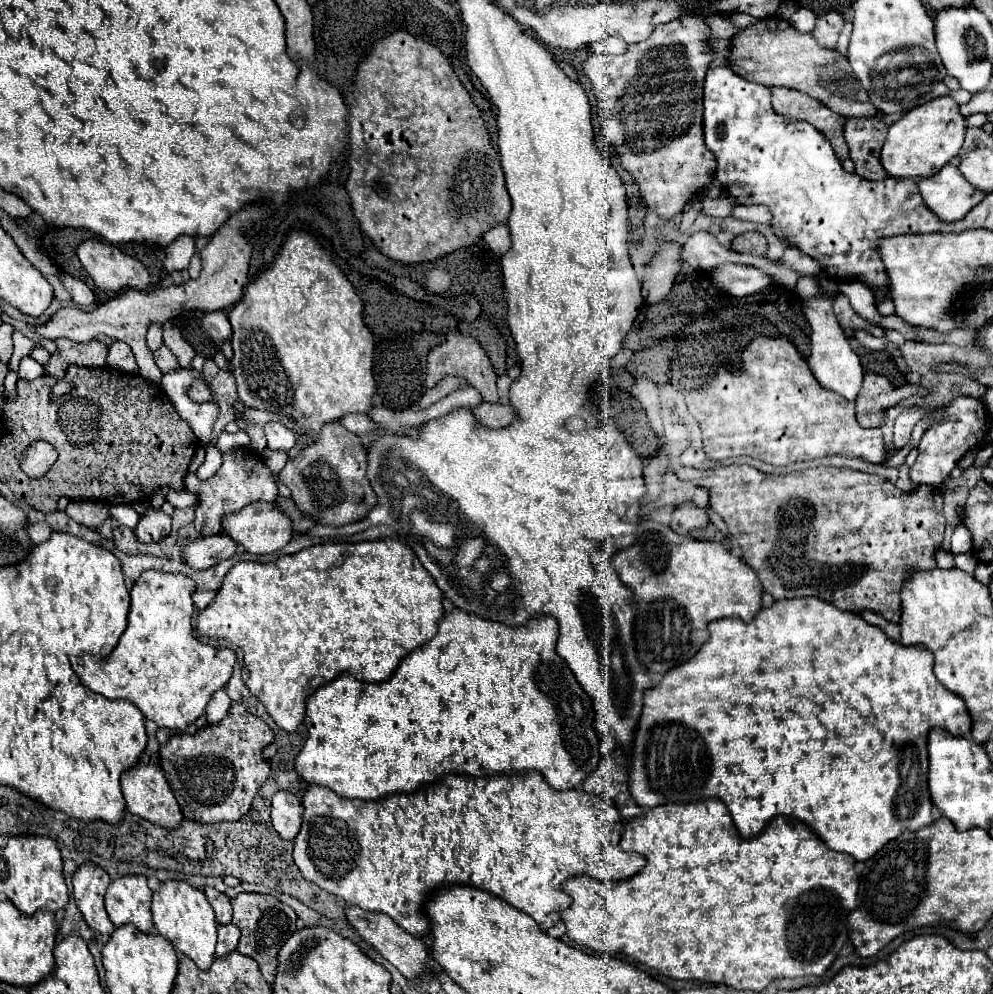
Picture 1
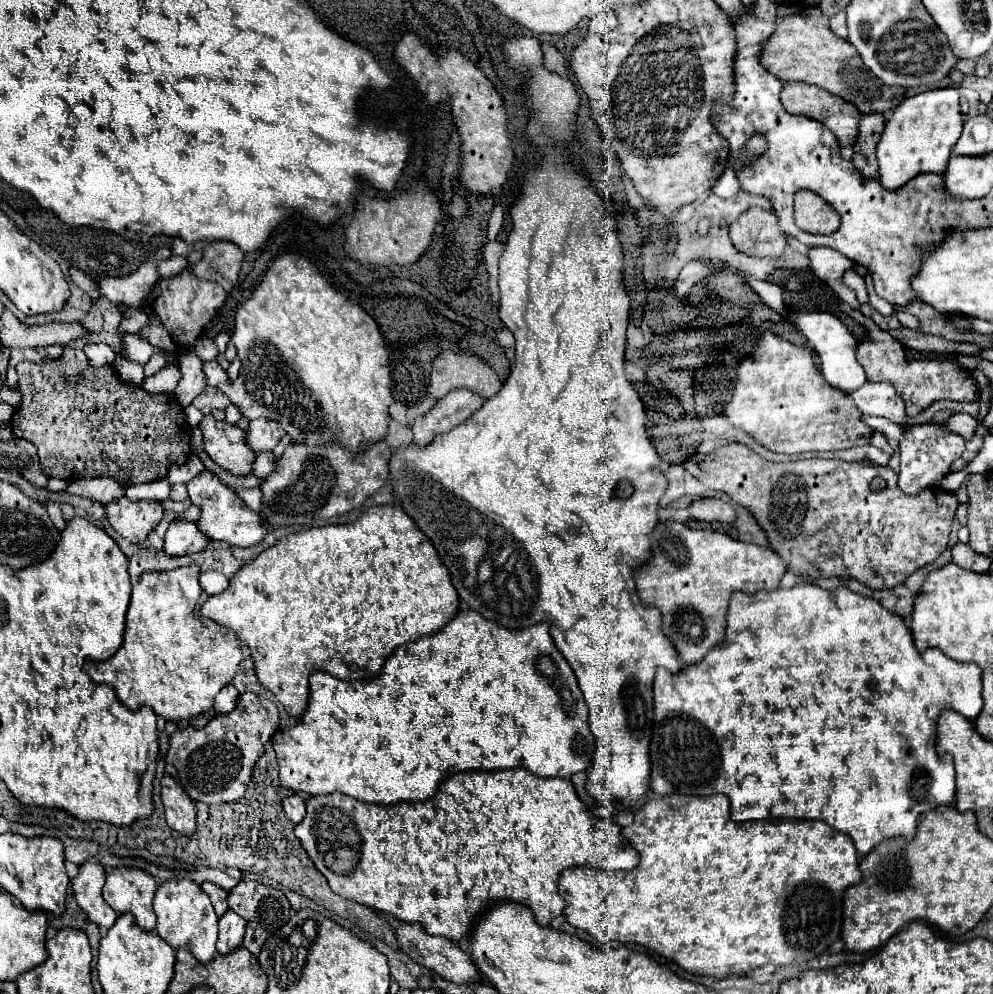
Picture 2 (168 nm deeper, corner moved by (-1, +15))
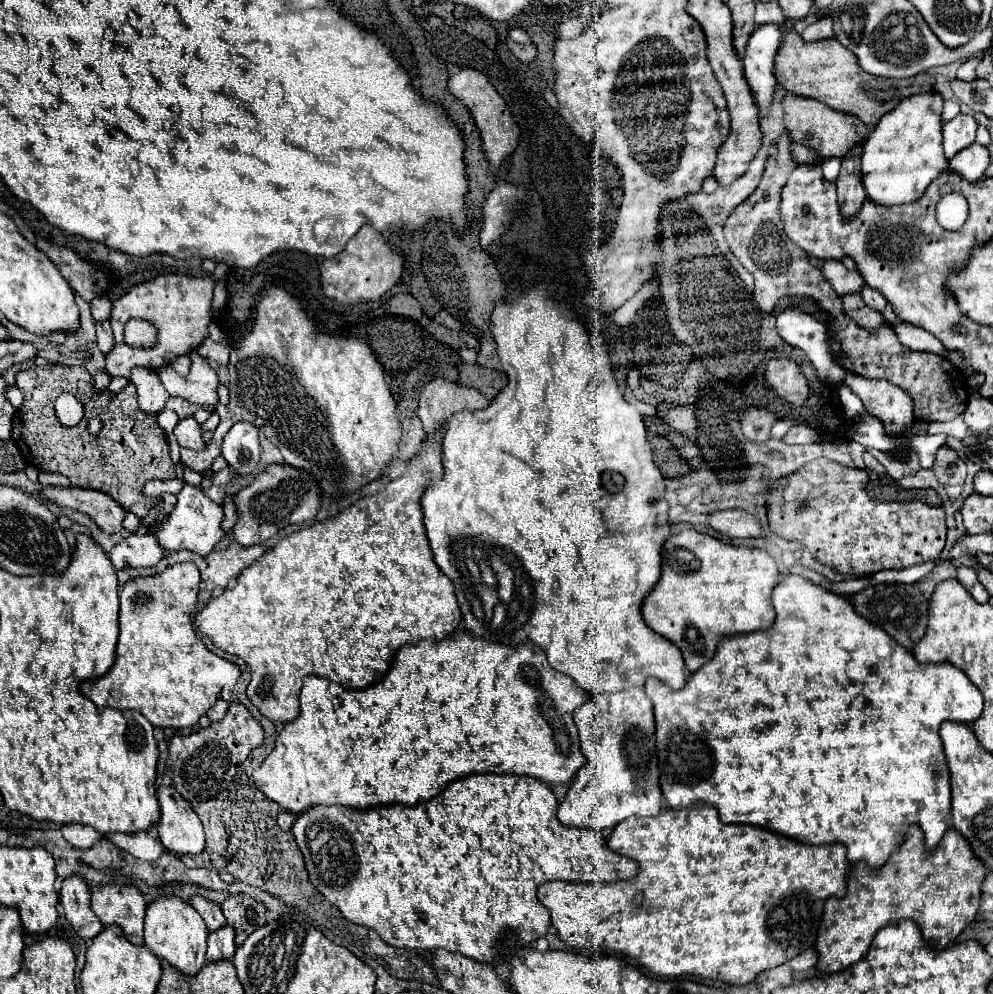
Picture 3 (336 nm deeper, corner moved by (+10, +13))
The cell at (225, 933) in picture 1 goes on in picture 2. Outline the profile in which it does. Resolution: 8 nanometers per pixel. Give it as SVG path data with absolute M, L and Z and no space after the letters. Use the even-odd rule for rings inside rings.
M227 911L221 919L219 919L219 939L217 939L217 951L229 953L231 949L241 947L243 941L243 933L245 933L245 921L243 917L239 917L233 911Z

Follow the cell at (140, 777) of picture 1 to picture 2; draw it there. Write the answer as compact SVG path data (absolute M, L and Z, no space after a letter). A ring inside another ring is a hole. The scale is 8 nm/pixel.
M163 775L161 779L161 803L165 807L167 825L171 829L181 835L195 831L195 805L169 775Z

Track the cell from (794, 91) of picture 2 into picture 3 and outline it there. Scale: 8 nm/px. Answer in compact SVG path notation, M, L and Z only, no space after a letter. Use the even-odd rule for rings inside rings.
M788 93L782 101L782 107L784 107L784 125L792 141L818 151L818 155L824 159L844 157L850 153L854 145L862 145L868 137L868 127L860 119L856 119L854 115L844 115L836 109L830 109L818 99L808 99L808 97L798 97Z

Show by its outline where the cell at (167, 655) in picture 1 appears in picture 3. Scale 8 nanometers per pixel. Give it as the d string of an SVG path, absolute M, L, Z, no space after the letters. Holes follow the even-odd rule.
M176 563L166 571L150 577L134 577L120 591L120 641L116 647L116 661L112 669L92 681L84 681L80 691L96 705L96 709L134 709L140 711L154 727L192 727L210 707L214 707L220 691L240 679L240 669L210 653L198 631L192 625L192 613L196 611L200 589L200 571L194 563Z

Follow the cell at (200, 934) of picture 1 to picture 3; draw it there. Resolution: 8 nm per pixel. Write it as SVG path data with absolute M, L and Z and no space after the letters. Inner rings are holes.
M160 897L148 905L144 923L144 943L158 957L168 961L184 975L196 975L206 965L208 929L204 919L180 897Z

